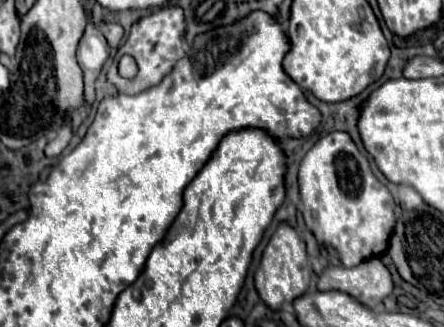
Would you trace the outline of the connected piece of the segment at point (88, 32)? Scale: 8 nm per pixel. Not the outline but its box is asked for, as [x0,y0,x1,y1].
[79,20,109,104]

